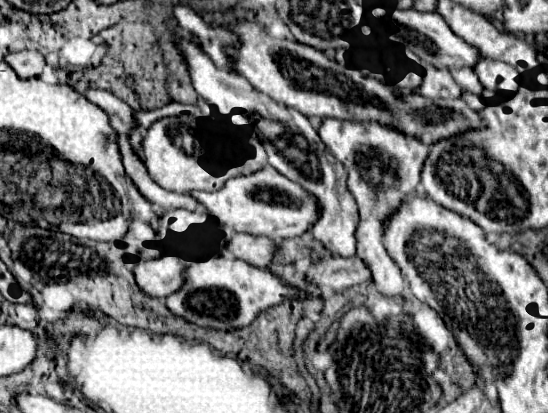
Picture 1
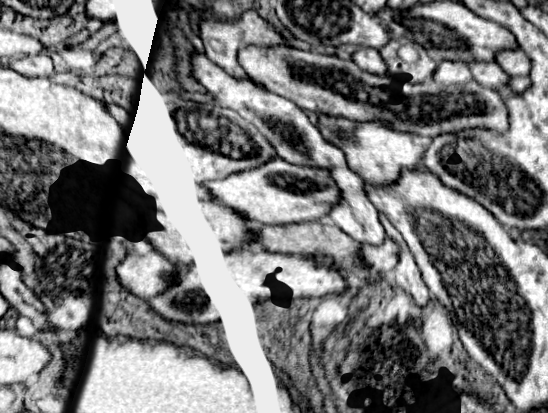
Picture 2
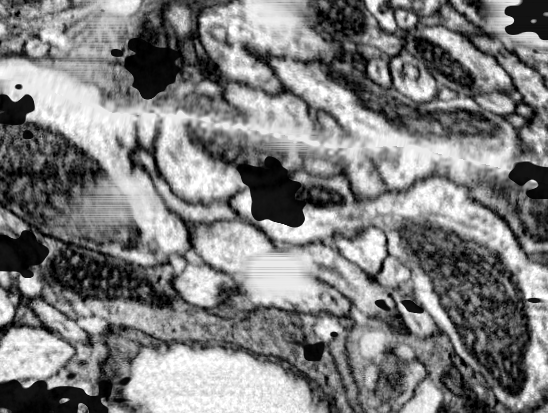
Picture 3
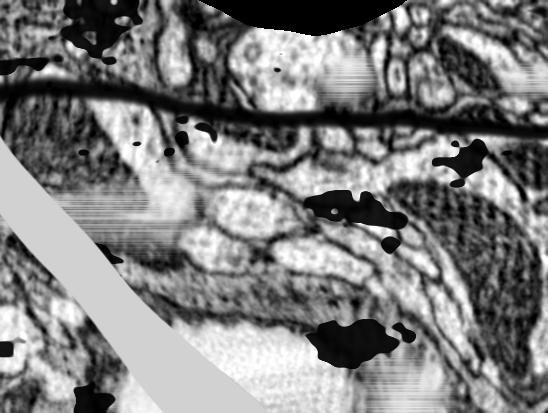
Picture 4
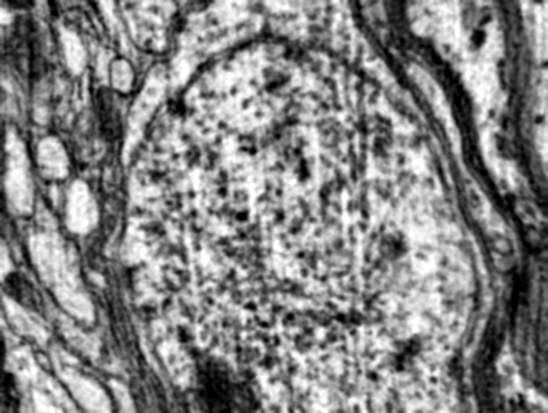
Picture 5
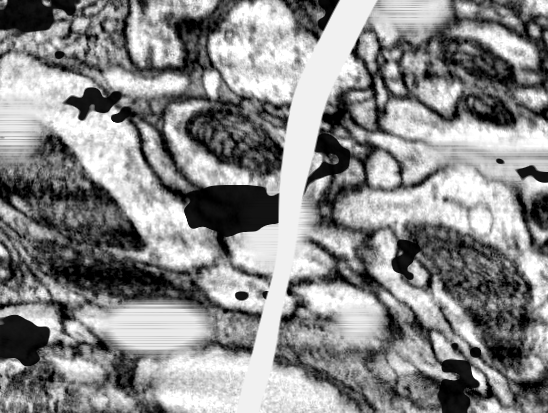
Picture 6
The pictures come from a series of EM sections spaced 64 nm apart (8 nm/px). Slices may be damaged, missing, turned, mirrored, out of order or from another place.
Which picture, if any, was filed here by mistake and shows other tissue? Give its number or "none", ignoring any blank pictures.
5

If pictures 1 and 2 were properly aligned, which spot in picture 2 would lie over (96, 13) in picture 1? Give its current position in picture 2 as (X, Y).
(100, 24)

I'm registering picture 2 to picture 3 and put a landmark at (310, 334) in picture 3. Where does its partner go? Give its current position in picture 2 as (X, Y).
(306, 324)

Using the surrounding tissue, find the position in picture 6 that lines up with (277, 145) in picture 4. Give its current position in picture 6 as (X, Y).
(260, 166)

